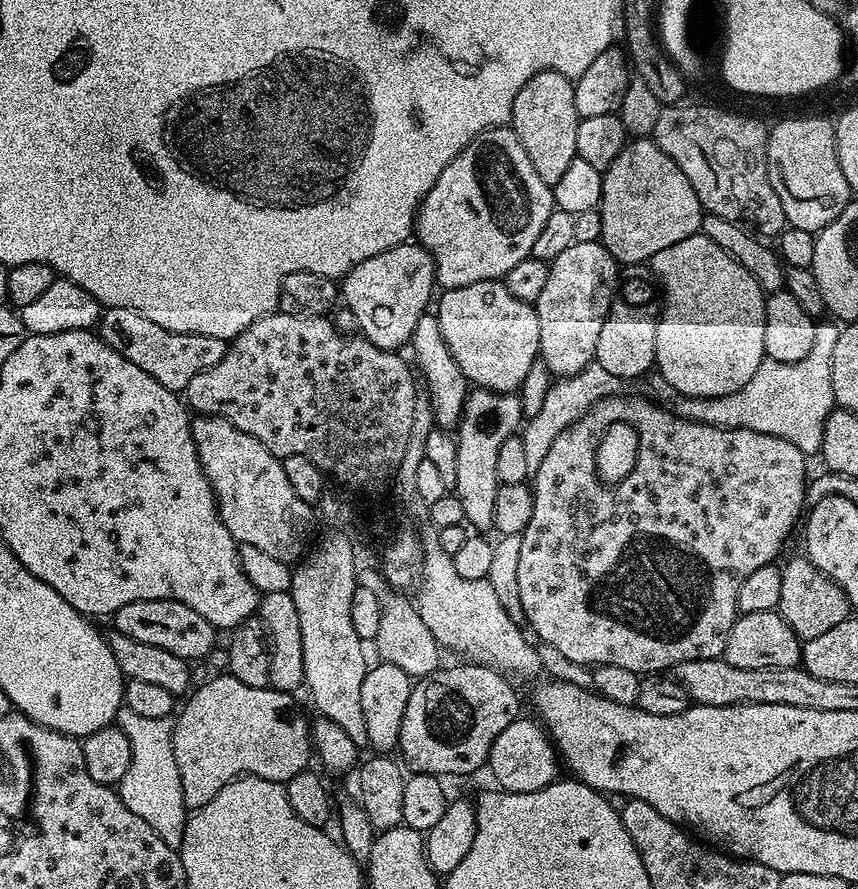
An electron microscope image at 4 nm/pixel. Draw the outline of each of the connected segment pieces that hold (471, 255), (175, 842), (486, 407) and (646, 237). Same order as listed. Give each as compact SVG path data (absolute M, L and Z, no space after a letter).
M501 126L498 128L487 128L485 132L475 136L475 138L448 163L446 170L442 170L442 174L438 174L438 182L426 194L426 198L416 210L414 236L418 243L420 243L420 245L429 252L433 260L436 261L436 282L441 289L447 290L457 288L458 286L470 286L470 282L500 280L513 266L518 266L518 262L522 262L527 256L531 256L534 241L538 239L538 233L542 231L542 226L546 226L546 218L550 218L553 207L551 187L546 182L542 182L541 176L534 171L534 166L530 163L530 157L526 155L526 146L522 146L522 142L518 142L518 138L511 127Z
M124 705L117 710L114 721L115 727L121 728L130 742L130 766L118 785L122 802L126 802L130 811L138 814L166 846L179 850L190 810L182 798L182 778L178 774L178 762L174 762L173 723L172 716L146 718Z
M476 388L469 391L464 400L460 422L454 432L458 450L458 482L454 495L462 502L465 521L472 528L476 527L473 529L491 529L494 525L494 498L498 498L501 485L498 449L506 438L517 435L524 419L524 407L516 392L491 392L489 388Z
M636 138L631 141L630 146L626 146L618 154L618 158L614 158L614 162L609 166L607 172L604 173L604 185L602 186L602 198L600 199L600 207L598 209L602 218L602 234L600 240L608 248L610 254L621 265L627 266L630 264L639 264L641 262L651 261L652 256L658 250L666 250L666 246L670 246L674 242L682 242L682 238L687 236L695 236L698 232L698 205L694 190L688 187L686 182L686 174L682 174L678 170L678 166L672 164L672 159L669 156L664 156L662 150L656 146L656 141L651 138Z

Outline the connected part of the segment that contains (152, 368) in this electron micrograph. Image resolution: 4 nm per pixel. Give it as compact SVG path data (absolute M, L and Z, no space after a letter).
M104 308L98 321L98 335L110 350L118 350L126 362L134 362L134 366L146 370L154 382L162 382L162 386L177 394L183 393L194 374L218 366L229 346L229 341L210 338L206 334L171 332L129 308Z

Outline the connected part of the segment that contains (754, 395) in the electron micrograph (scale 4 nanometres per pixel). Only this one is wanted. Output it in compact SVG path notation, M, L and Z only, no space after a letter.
M836 322L823 323L817 323L814 347L806 358L802 358L802 362L787 364L765 358L750 382L746 382L742 390L734 390L734 394L722 394L718 398L682 396L664 380L656 378L653 379L651 395L657 401L670 402L672 411L687 420L702 422L706 426L745 428L758 430L758 434L774 434L778 438L786 438L786 442L794 442L805 457L815 457L822 446L826 418L837 407L832 385L832 363L834 342L838 342L841 325Z

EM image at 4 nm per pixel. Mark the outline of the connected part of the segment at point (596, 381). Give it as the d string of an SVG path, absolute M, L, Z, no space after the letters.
M595 362L586 365L578 374L557 379L542 402L542 410L538 410L538 414L523 425L522 439L526 446L526 462L530 462L530 466L535 470L542 458L546 458L546 450L550 450L554 438L558 438L562 430L569 428L574 421L581 420L592 409L592 405L599 404L609 396L617 395L621 388L621 380L614 374L602 370L602 366Z

